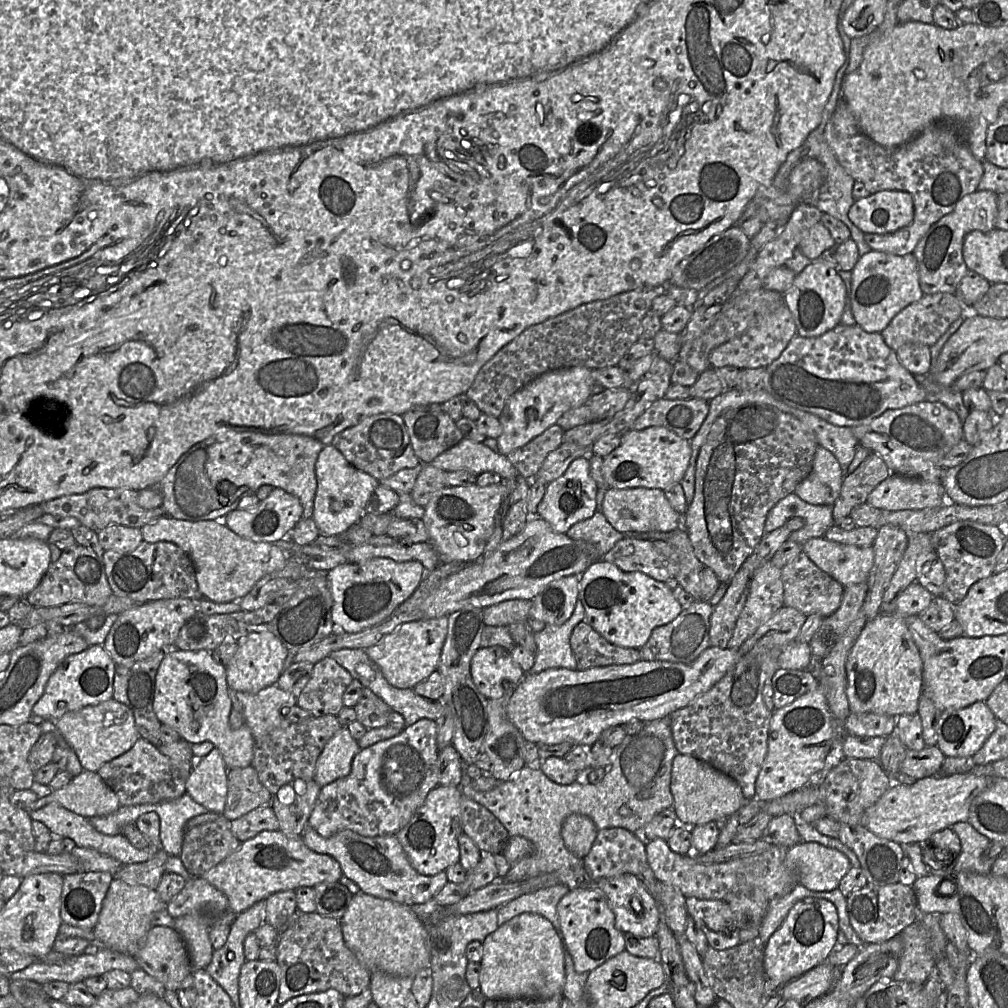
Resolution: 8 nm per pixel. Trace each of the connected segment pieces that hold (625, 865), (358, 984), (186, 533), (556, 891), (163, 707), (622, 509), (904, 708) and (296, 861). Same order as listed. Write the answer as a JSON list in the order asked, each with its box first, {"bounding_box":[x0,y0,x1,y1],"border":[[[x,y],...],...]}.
[{"bounding_box":[582,828,658,896],"border":[[[606,828],[597,831],[590,851],[582,858],[586,875],[590,879],[612,877],[620,874],[633,874],[638,877],[646,889],[658,896],[658,880],[647,860],[646,841],[641,836],[623,828]]]},{"bounding_box":[276,911,371,1005],"border":[[[316,911],[313,913],[298,913],[295,919],[292,918],[288,921],[287,926],[280,932],[276,944],[276,962],[281,970],[278,1005],[282,1005],[297,996],[324,992],[329,989],[337,990],[347,998],[356,996],[370,987],[371,972],[360,963],[355,954],[345,944],[340,921],[322,916]]]},{"bounding_box":[141,515,288,603],"border":[[[167,515],[156,518],[141,528],[143,540],[148,543],[168,541],[179,546],[192,560],[196,569],[198,588],[210,601],[227,603],[239,601],[264,576],[283,569],[288,555],[275,543],[253,542],[230,530],[222,520],[186,521]]]},{"bounding_box":[497,884,569,936],"border":[[[558,884],[539,889],[509,901],[497,909],[498,925],[503,925],[519,914],[532,912],[548,919],[561,936],[557,904],[569,889],[569,886]]]},{"bounding_box":[153,650,255,769],"border":[[[166,650],[156,674],[153,709],[161,724],[176,730],[188,743],[213,743],[227,769],[245,768],[252,764],[255,740],[246,725],[239,729],[231,728],[229,715],[233,707],[226,667],[216,662],[210,651]]]},{"bounding_box":[601,488,682,533],"border":[[[609,488],[604,495],[601,513],[621,533],[671,532],[682,527],[682,516],[676,512],[663,490],[649,488]]]},{"bounding_box":[845,582,933,717],"border":[[[913,582],[898,594],[891,612],[881,612],[880,606],[880,613],[866,622],[845,663],[846,694],[851,712],[885,714],[894,717],[917,714],[919,699],[923,694],[923,662],[905,619],[909,616],[920,615],[929,606],[933,597],[920,584]]]},{"bounding_box":[201,830,342,915],"border":[[[280,830],[260,832],[201,875],[227,897],[230,909],[237,915],[274,893],[339,882],[342,876],[336,859],[310,850],[302,838],[289,838]]]}]

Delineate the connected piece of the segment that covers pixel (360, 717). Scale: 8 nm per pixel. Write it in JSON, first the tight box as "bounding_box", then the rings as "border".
{"bounding_box":[353,687,393,730],"border":[[[363,687],[358,703],[353,707],[357,721],[367,730],[388,725],[388,717],[393,710],[383,699],[369,688]]]}

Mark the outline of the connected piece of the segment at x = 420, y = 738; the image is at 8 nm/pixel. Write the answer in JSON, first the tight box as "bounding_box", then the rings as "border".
{"bounding_box":[308,718,438,837],"border":[[[423,718],[405,727],[398,735],[361,749],[352,761],[348,776],[320,788],[308,827],[322,837],[331,837],[341,830],[351,830],[365,837],[395,835],[423,805],[428,793],[438,785],[437,724],[434,720]]]}

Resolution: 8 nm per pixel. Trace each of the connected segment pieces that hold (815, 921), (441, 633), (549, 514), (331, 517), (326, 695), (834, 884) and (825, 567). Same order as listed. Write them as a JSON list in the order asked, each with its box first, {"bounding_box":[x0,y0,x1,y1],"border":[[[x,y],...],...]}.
[{"bounding_box":[765,898,838,985],"border":[[[805,898],[797,902],[765,945],[766,978],[785,985],[826,961],[834,951],[838,931],[838,913],[833,903],[820,898]]]},{"bounding_box":[365,616,448,689],"border":[[[442,616],[432,619],[420,619],[405,622],[386,635],[377,644],[367,648],[365,651],[369,658],[375,662],[389,684],[400,689],[413,689],[419,682],[429,677],[439,666],[442,647],[447,635],[448,617]]]},{"bounding_box":[536,456,597,534],"border":[[[589,456],[578,457],[570,463],[561,477],[546,485],[536,516],[545,520],[554,531],[566,534],[572,525],[592,517],[597,511],[597,490],[596,483],[590,475]]]},{"bounding_box":[312,444,379,535],"border":[[[332,444],[325,445],[319,453],[315,472],[317,490],[312,519],[315,521],[321,535],[343,535],[366,513],[366,505],[377,488],[379,481],[352,466]]]},{"bounding_box":[297,657,353,717],"border":[[[326,657],[314,664],[311,677],[297,698],[297,704],[307,710],[312,717],[338,716],[344,706],[343,694],[353,679],[351,674],[334,659]]]},{"bounding_box":[785,842,852,892],"border":[[[800,842],[788,848],[785,864],[795,872],[799,885],[819,892],[838,889],[841,879],[852,867],[849,859],[842,852],[817,842]]]},{"bounding_box":[802,537,874,587],"border":[[[823,537],[812,538],[802,551],[823,572],[843,587],[865,583],[874,563],[871,547],[856,547],[829,541]]]}]

